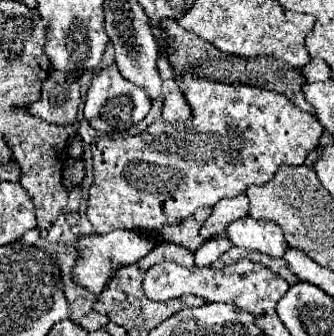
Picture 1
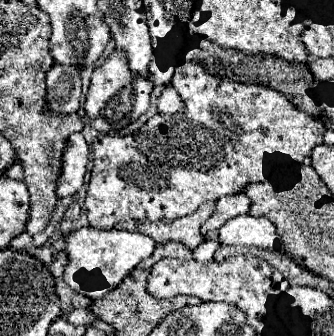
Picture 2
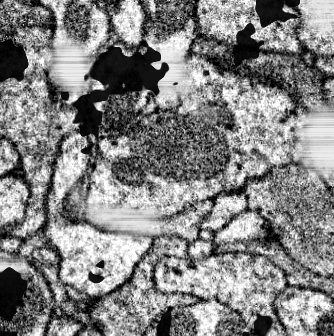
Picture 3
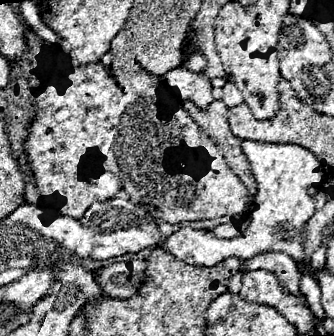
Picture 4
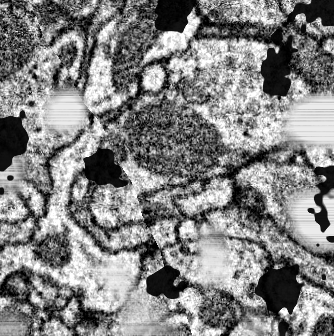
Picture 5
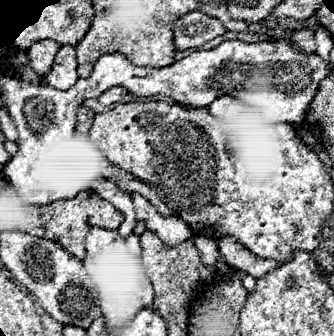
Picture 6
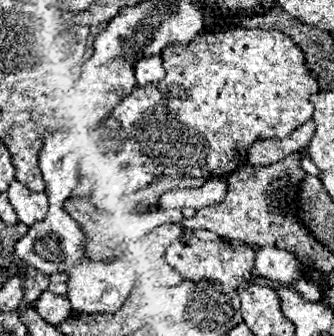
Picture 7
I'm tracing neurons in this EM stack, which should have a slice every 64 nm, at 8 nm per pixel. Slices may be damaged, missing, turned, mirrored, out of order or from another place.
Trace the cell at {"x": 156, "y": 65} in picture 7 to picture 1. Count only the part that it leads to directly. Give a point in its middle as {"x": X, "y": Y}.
{"x": 175, "y": 109}

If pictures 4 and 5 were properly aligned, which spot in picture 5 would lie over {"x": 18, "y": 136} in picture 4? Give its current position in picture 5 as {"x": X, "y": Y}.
{"x": 263, "y": 43}

